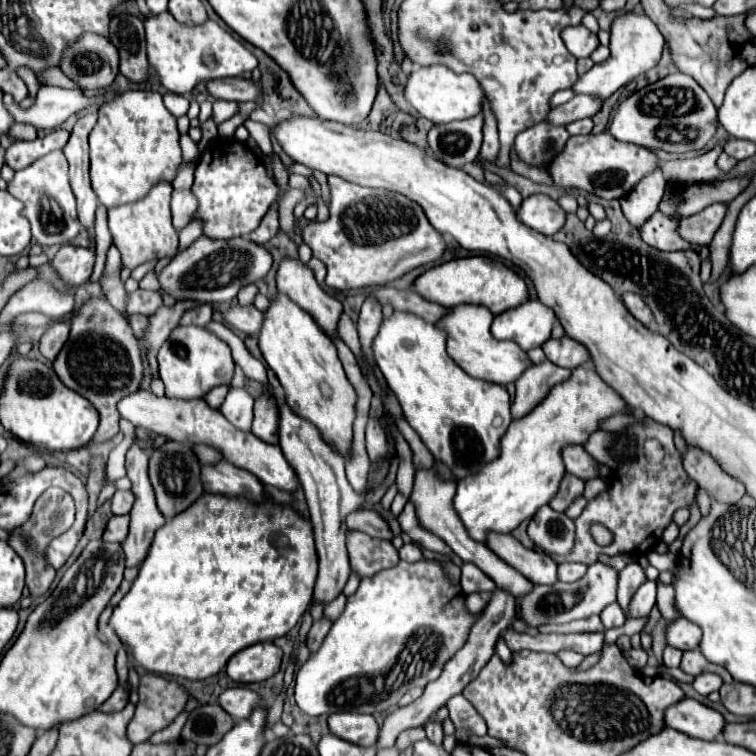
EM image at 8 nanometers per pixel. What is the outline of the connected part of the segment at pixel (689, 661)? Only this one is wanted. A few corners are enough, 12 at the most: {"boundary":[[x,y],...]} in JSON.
{"boundary":[[698,649],[684,651],[680,669],[694,677],[716,673],[732,683],[730,673],[708,663]]}

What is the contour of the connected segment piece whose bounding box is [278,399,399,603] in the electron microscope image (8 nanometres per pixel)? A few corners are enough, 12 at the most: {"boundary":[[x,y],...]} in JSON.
{"boundary":[[278,399],[280,449],[306,495],[318,553],[314,601],[350,575],[348,513],[376,505],[386,478],[358,495],[344,459]]}

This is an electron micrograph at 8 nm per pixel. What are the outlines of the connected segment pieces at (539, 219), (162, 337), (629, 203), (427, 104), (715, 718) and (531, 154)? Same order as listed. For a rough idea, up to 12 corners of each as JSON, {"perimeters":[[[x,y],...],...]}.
{"perimeters":[[[530,195],[516,217],[552,237],[566,213],[546,195]],[[196,303],[158,307],[148,317],[142,353],[152,377],[158,373],[156,353],[182,313]],[[660,169],[644,177],[626,197],[622,211],[632,227],[658,211],[664,193]],[[444,65],[416,67],[404,99],[432,123],[480,113],[482,87]],[[684,699],[666,709],[666,725],[696,739],[722,739],[726,721]],[[542,121],[518,133],[514,151],[546,171],[568,131]]]}

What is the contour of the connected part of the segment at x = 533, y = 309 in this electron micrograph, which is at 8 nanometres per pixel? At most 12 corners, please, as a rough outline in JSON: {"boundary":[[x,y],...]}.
{"boundary":[[536,299],[494,317],[492,335],[530,351],[556,315]]}

